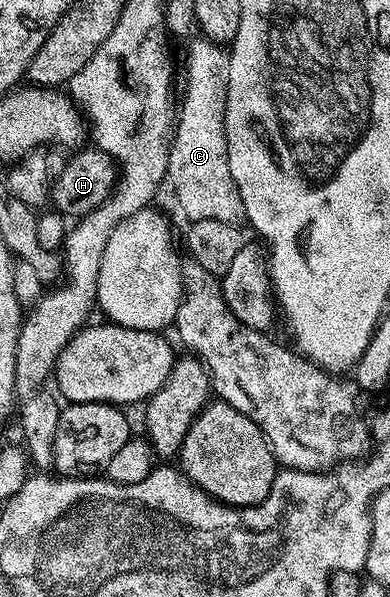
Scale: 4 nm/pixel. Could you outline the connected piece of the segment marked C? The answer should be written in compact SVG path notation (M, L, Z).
M205 36L197 37L188 43L190 46L189 55L185 58L185 95L181 102L179 98L179 109L175 114L167 182L168 185L173 185L177 206L189 217L190 223L221 220L236 226L245 218L245 209L243 196L239 196L239 188L231 176L231 164L227 160L225 105L229 83L229 55L224 45Z

